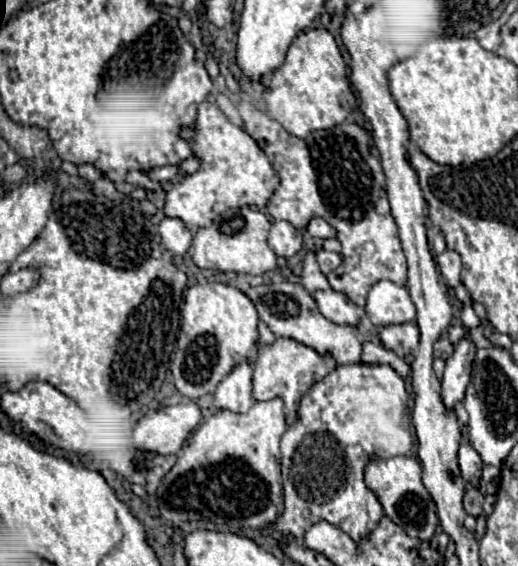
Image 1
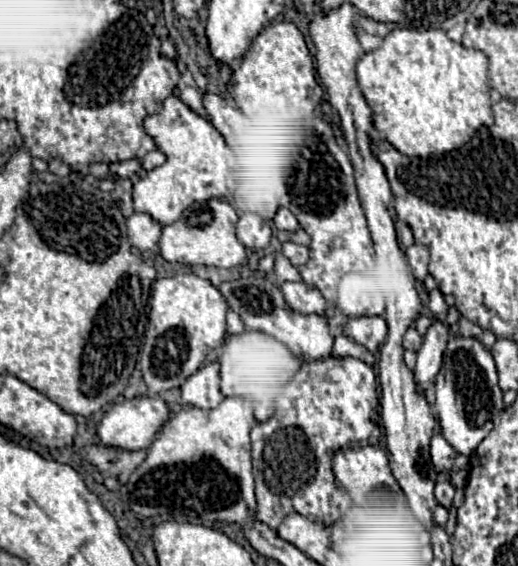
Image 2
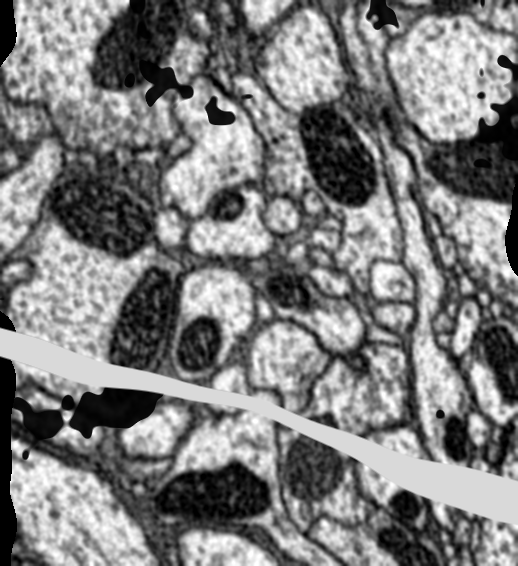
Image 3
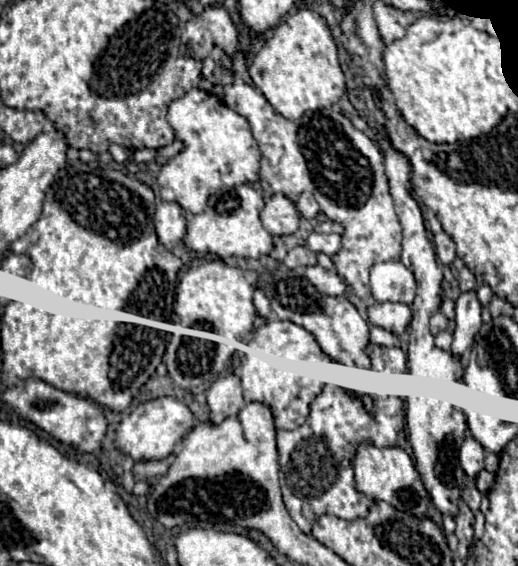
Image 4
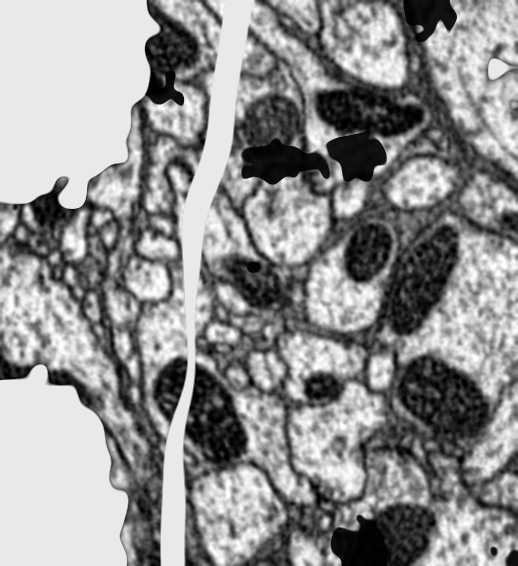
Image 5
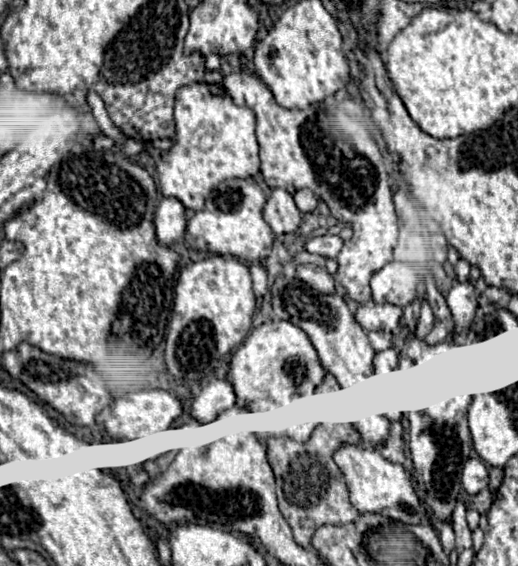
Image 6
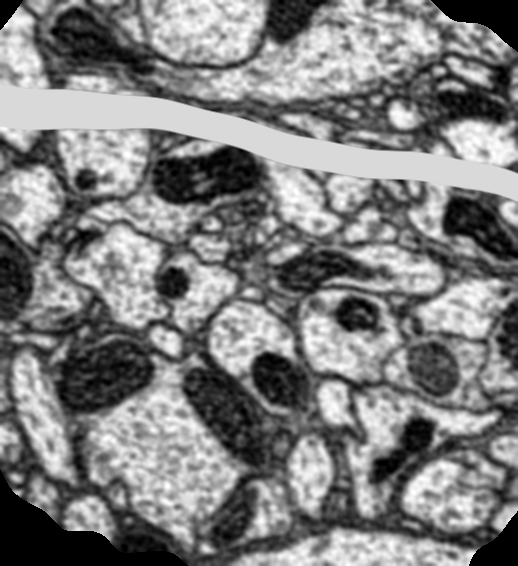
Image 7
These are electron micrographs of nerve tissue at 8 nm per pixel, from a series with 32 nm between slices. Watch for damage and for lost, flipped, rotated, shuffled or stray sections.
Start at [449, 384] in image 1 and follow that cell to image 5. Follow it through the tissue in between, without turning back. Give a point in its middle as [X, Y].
[73, 246]

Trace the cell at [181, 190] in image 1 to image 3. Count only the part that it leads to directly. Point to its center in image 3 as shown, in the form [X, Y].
[225, 151]

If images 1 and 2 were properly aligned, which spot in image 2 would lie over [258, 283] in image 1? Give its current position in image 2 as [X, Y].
[227, 277]

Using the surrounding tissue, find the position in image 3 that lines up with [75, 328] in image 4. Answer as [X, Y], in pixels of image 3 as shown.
[79, 313]

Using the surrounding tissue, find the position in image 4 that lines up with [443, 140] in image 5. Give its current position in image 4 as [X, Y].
[131, 481]

